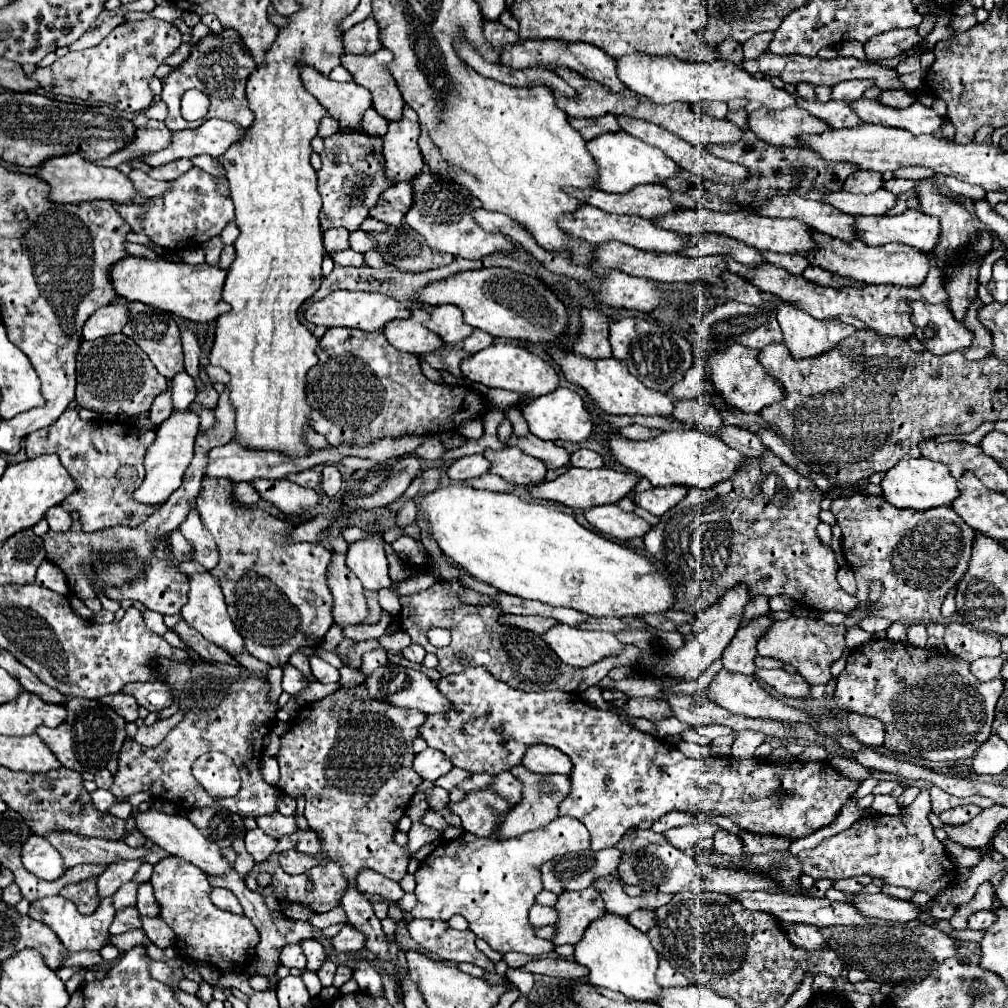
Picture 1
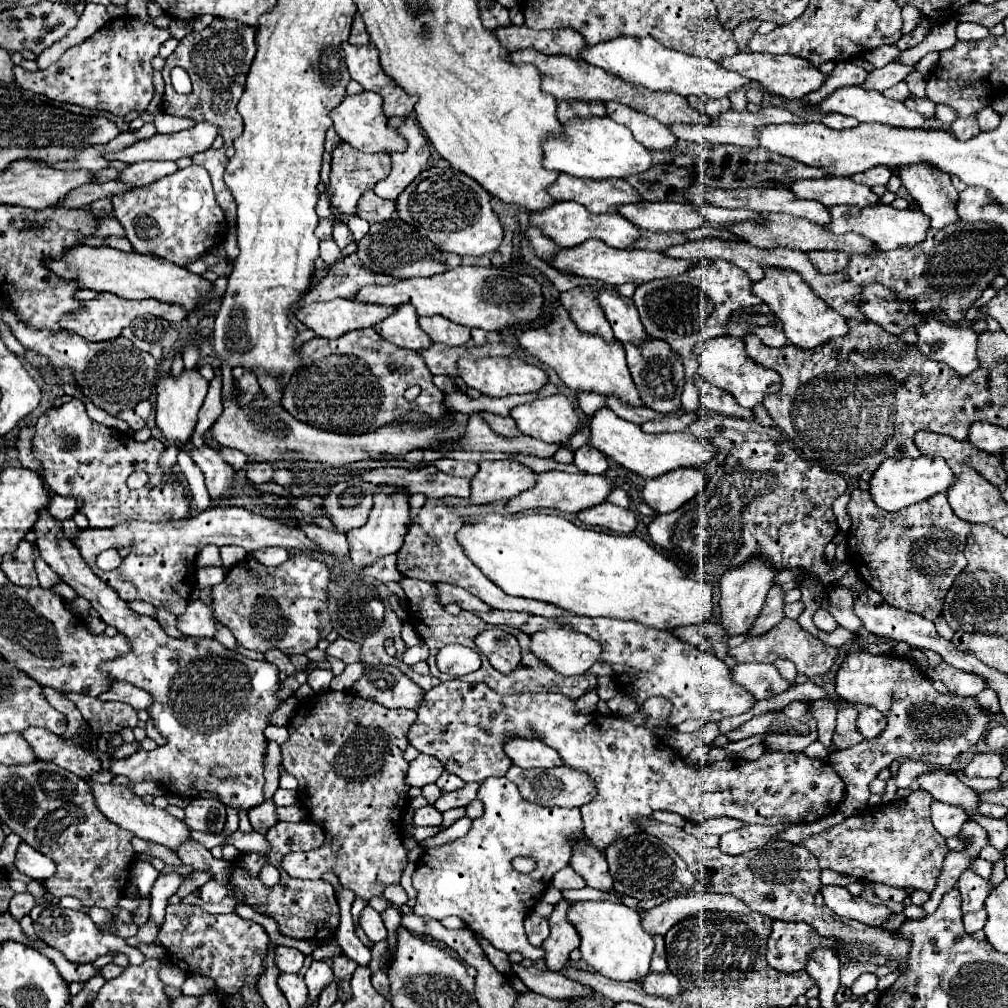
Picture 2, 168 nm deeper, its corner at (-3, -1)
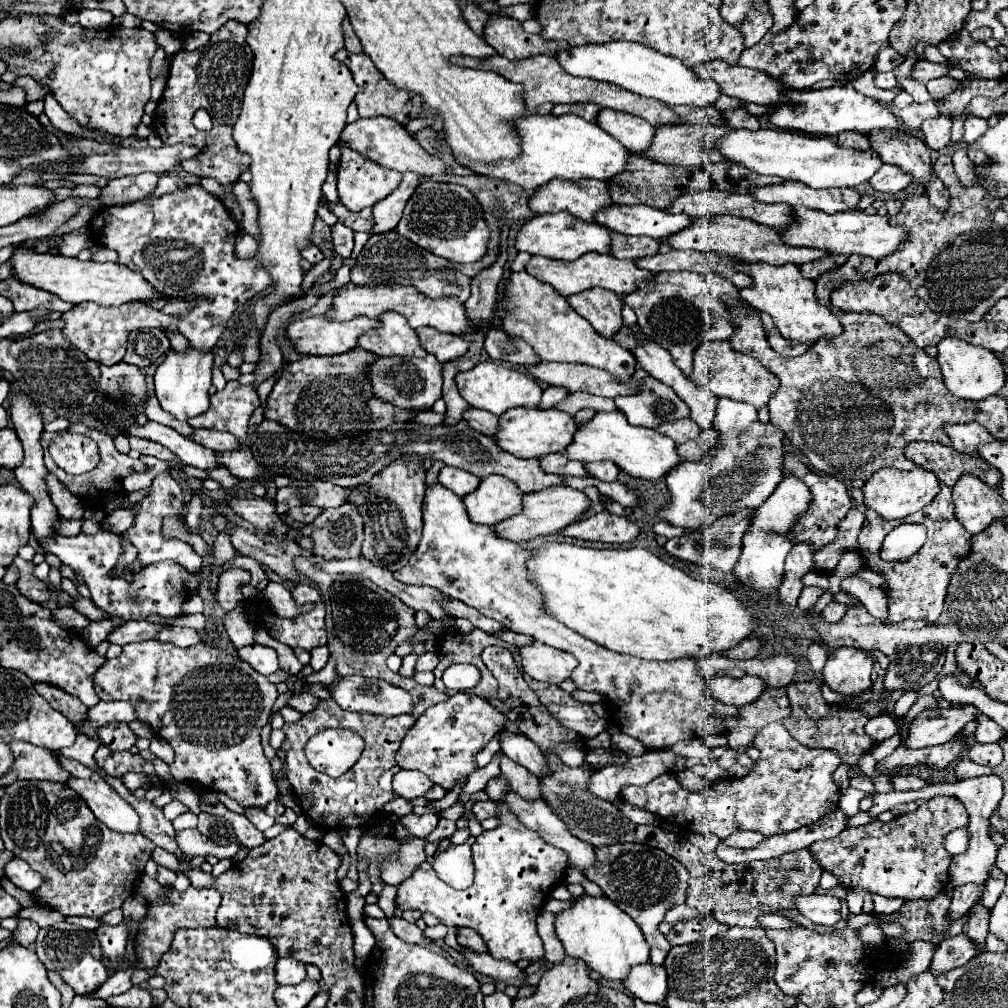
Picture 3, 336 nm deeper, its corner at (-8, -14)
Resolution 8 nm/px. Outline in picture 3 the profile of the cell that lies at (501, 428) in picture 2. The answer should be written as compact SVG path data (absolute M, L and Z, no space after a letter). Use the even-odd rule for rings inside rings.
M468 406L462 414L462 420L466 424L470 424L470 428L474 428L482 434L488 434L488 436L494 436L498 430L498 416L486 412L486 410L476 410L476 408Z

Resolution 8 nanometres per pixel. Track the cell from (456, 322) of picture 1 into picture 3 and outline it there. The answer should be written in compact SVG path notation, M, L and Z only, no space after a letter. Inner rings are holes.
M418 328L416 334L420 338L422 348L428 354L434 354L436 360L440 360L442 364L464 356L470 346L462 336L444 334L444 332L438 332L436 328Z

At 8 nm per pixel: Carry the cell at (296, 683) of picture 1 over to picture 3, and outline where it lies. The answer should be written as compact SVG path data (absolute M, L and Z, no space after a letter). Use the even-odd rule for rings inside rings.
M250 644L250 646L240 648L238 654L240 654L240 660L248 662L262 676L268 676L268 674L272 674L280 668L274 648L266 648L266 646L260 646L260 644Z

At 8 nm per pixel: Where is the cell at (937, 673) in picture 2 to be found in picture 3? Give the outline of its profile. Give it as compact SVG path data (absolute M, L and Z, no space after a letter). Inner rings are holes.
M966 704L962 708L952 710L922 710L910 724L908 736L904 740L904 746L910 750L936 746L952 740L964 726L970 722L976 714L976 708L972 704Z

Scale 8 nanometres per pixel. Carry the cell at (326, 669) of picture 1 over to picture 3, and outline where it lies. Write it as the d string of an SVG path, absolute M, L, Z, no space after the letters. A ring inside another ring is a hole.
M300 692L300 694L292 694L290 698L288 698L288 702L286 702L286 706L288 708L294 708L294 710L298 710L298 712L302 712L302 714L308 714L308 712L312 712L316 706L318 706L318 698L314 698L310 692Z

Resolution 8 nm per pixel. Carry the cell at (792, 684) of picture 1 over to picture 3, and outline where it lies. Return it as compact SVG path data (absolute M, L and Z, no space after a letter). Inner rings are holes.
M714 676L706 686L708 696L712 696L722 704L732 704L738 708L758 700L764 690L766 684L758 676L744 676L744 678Z

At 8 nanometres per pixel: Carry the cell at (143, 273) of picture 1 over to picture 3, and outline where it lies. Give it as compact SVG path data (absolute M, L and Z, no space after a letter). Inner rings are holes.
M18 244L14 248L14 254L10 258L14 278L18 278L24 284L30 284L34 288L46 290L50 294L56 294L60 300L70 304L82 304L82 302L96 302L102 306L118 306L124 302L152 302L160 300L162 296L158 292L152 292L152 286L130 268L124 268L120 264L98 264L98 262L80 262L78 258L66 258L60 254L38 254L34 248L28 248L24 244Z

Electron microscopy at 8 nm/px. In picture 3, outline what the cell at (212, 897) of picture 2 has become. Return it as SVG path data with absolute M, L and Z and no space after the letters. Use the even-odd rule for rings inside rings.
M170 888L170 894L166 892L168 902L166 904L148 904L148 912L144 920L132 922L128 932L128 944L124 958L130 962L132 968L150 970L156 968L162 954L170 950L172 938L176 930L180 928L212 928L216 926L216 910L220 906L220 892L216 888L188 888L184 892L178 892Z

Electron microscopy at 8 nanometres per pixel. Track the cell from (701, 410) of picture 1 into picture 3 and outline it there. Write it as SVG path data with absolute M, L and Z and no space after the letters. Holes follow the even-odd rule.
M660 272L652 280L638 284L638 288L634 292L624 294L622 302L636 312L640 330L650 340L654 340L656 344L666 348L672 354L676 366L682 368L686 372L686 376L690 376L692 374L692 356L694 356L696 348L700 346L700 342L704 342L704 340L730 340L734 334L734 326L728 320L728 312L726 312L724 302L720 300L720 296L740 298L738 288L728 284L728 280L724 280L722 276L716 276L714 272L704 274L704 276L694 274L694 272Z

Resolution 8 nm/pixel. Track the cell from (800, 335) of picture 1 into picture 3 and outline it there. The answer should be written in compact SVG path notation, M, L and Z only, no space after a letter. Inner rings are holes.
M736 264L736 270L748 274L752 284L740 290L740 296L756 310L766 312L772 316L774 326L786 340L800 340L800 342L816 342L820 336L836 336L840 332L838 318L830 312L828 306L818 304L816 298L816 282L808 280L800 274L796 264L784 266L770 266L770 264Z

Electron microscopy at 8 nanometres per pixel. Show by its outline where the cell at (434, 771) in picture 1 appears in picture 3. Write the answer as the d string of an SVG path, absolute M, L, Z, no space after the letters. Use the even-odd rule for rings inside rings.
M410 770L396 772L394 780L392 780L392 792L406 800L424 796L426 790L430 790L432 786L434 784L432 784L432 780L428 780L428 776L424 776L420 772L410 772Z

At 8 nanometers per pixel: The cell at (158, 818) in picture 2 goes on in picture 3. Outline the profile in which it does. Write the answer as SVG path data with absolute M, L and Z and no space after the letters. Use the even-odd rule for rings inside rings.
M54 752L54 754L56 754L56 758L58 758L58 762L60 762L60 766L62 766L66 772L70 772L70 780L64 782L64 784L66 784L68 788L72 788L78 796L84 798L84 802L88 804L88 808L94 812L94 816L96 816L100 822L104 822L108 828L112 828L112 830L116 830L116 832L122 832L122 834L138 834L140 816L136 814L136 810L134 810L120 794L116 794L116 790L112 790L112 788L108 786L108 782L100 776L100 772L96 772L96 770L92 770L92 768L80 764L80 762L76 762L76 760L68 760L68 758L62 756L60 752Z

